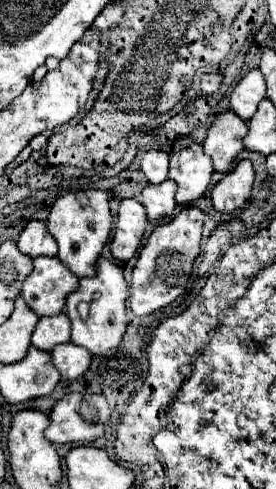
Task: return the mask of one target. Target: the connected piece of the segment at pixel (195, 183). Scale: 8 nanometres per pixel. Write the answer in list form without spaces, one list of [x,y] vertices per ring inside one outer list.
[[[192,143],[186,149],[174,151],[170,155],[168,177],[178,183],[176,201],[178,205],[188,205],[204,195],[212,179],[212,161],[202,151],[200,143]]]

